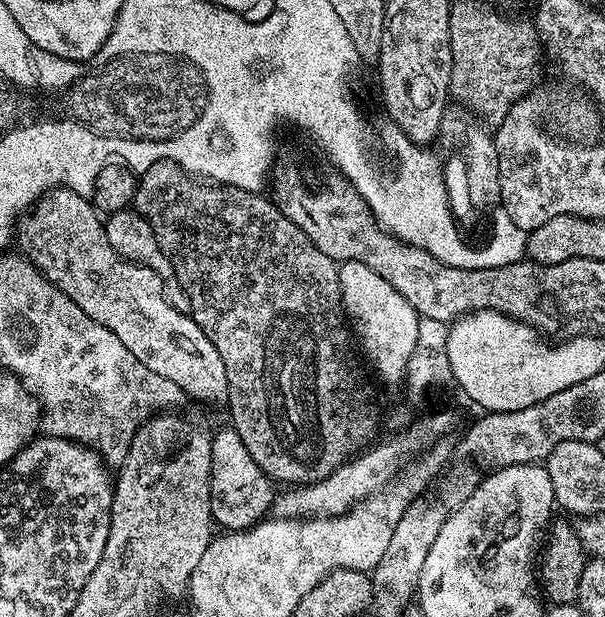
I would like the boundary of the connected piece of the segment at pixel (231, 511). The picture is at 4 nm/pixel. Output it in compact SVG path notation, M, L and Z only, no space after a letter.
M225 426L211 436L211 478L209 479L209 497L214 525L225 530L244 530L260 524L270 515L275 499L274 481L251 458L251 450L239 438L232 426Z

